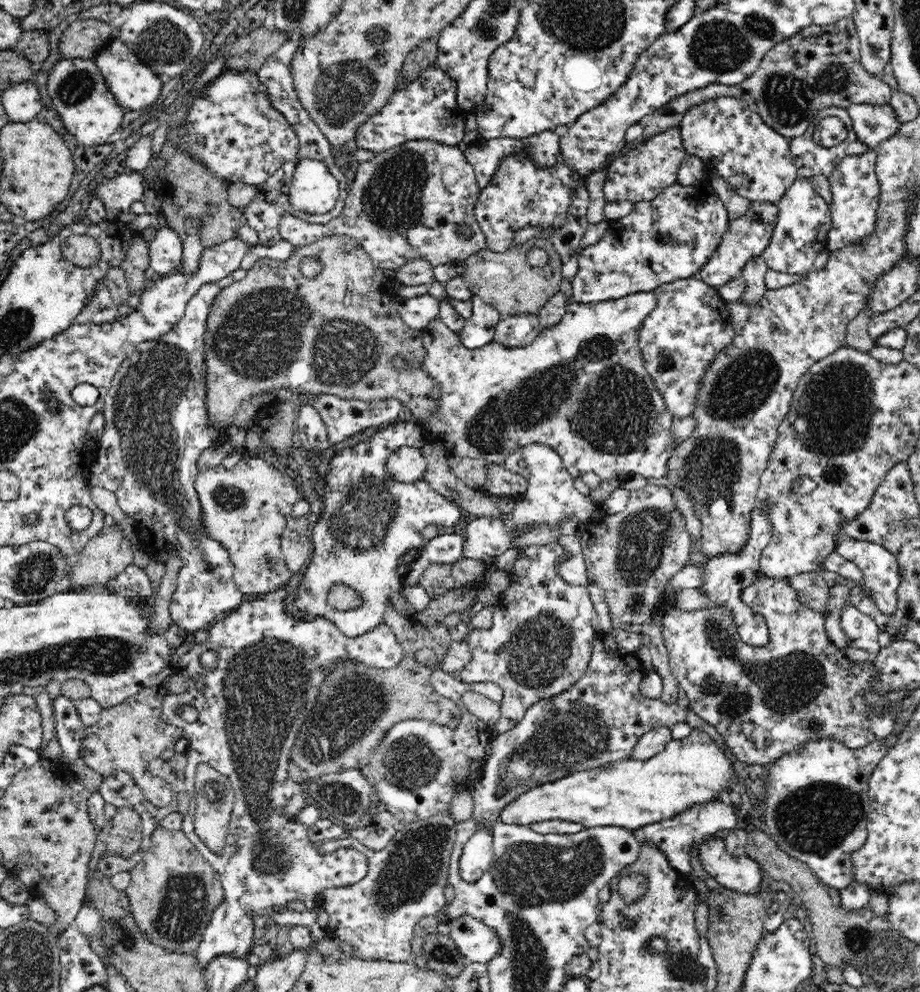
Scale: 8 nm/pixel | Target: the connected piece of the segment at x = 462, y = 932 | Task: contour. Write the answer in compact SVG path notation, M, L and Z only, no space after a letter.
M462 914L448 925L450 938L467 960L487 963L499 952L501 942L495 932L470 914Z

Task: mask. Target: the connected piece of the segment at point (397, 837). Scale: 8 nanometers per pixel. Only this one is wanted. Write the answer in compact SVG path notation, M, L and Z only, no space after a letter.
M448 806L426 821L402 824L384 849L374 851L362 847L358 839L345 835L320 843L322 855L334 853L339 848L352 848L362 852L369 865L366 877L357 884L322 892L318 908L328 914L331 937L352 945L354 956L360 959L411 962L414 927L421 918L436 916L446 906L444 886L449 885L449 864L457 827Z

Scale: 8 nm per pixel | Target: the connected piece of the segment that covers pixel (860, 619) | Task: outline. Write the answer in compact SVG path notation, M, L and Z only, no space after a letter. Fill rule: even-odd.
M850 602L844 606L840 614L840 627L846 633L850 647L869 652L871 658L881 649L878 642L878 633L881 630L878 625Z

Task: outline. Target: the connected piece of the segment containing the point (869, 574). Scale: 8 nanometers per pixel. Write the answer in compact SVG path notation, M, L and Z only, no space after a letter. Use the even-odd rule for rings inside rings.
M840 538L835 551L846 560L853 562L862 571L866 588L870 590L870 599L878 605L883 614L888 616L894 614L898 604L897 590L901 584L901 567L897 556L880 544L850 538Z

